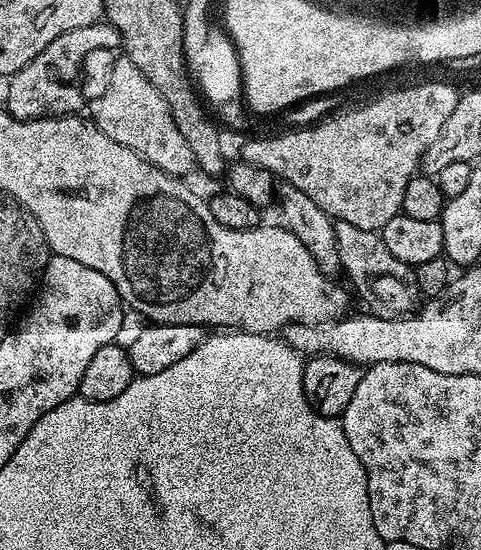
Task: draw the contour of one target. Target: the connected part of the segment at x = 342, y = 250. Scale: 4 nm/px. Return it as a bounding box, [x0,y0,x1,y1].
[334,222,422,319]

